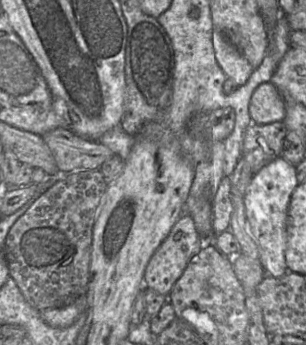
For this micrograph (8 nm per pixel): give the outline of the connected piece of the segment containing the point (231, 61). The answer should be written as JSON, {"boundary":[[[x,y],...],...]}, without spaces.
{"boundary":[[[213,29],[212,42],[218,65],[238,87],[245,85],[254,69],[240,51],[225,37]]]}

